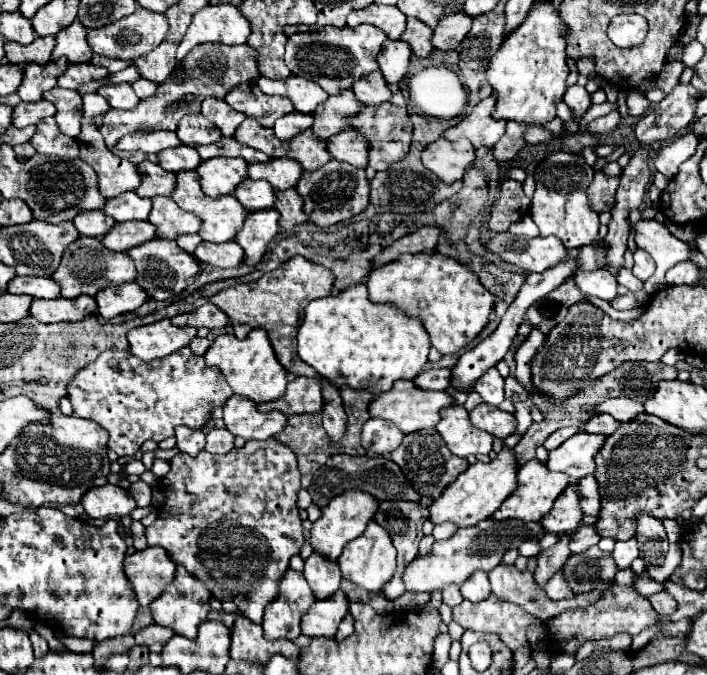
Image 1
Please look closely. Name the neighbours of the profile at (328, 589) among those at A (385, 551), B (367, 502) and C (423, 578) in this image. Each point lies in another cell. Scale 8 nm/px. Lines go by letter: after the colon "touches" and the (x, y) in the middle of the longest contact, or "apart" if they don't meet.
A: touches (339, 570)
B: touches (325, 557)
C: apart

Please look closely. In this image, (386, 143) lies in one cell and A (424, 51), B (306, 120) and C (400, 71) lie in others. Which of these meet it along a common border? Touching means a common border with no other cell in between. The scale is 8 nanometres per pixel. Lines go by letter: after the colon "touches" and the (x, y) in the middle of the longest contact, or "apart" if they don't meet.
A: apart
B: apart
C: apart

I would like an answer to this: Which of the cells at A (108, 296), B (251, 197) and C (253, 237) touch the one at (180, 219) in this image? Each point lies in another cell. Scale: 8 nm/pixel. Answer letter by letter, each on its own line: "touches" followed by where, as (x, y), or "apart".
A: apart
B: apart
C: apart

